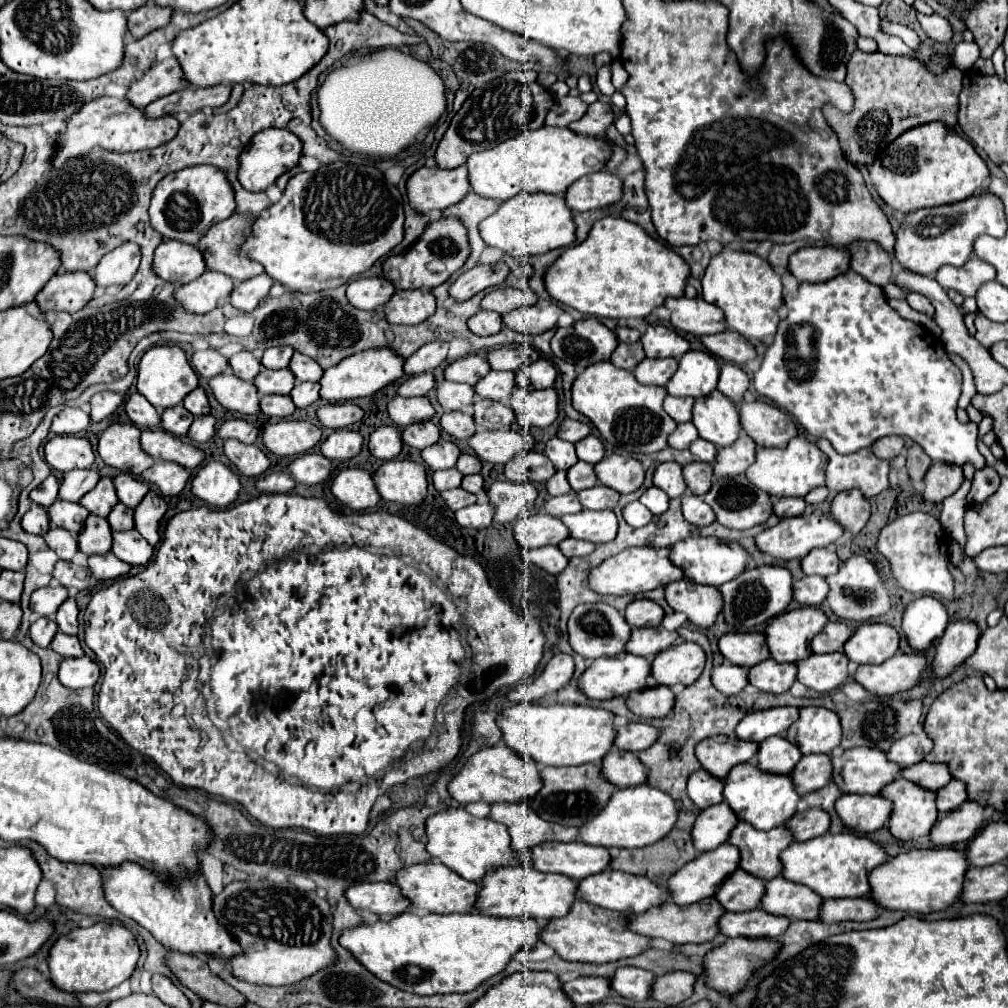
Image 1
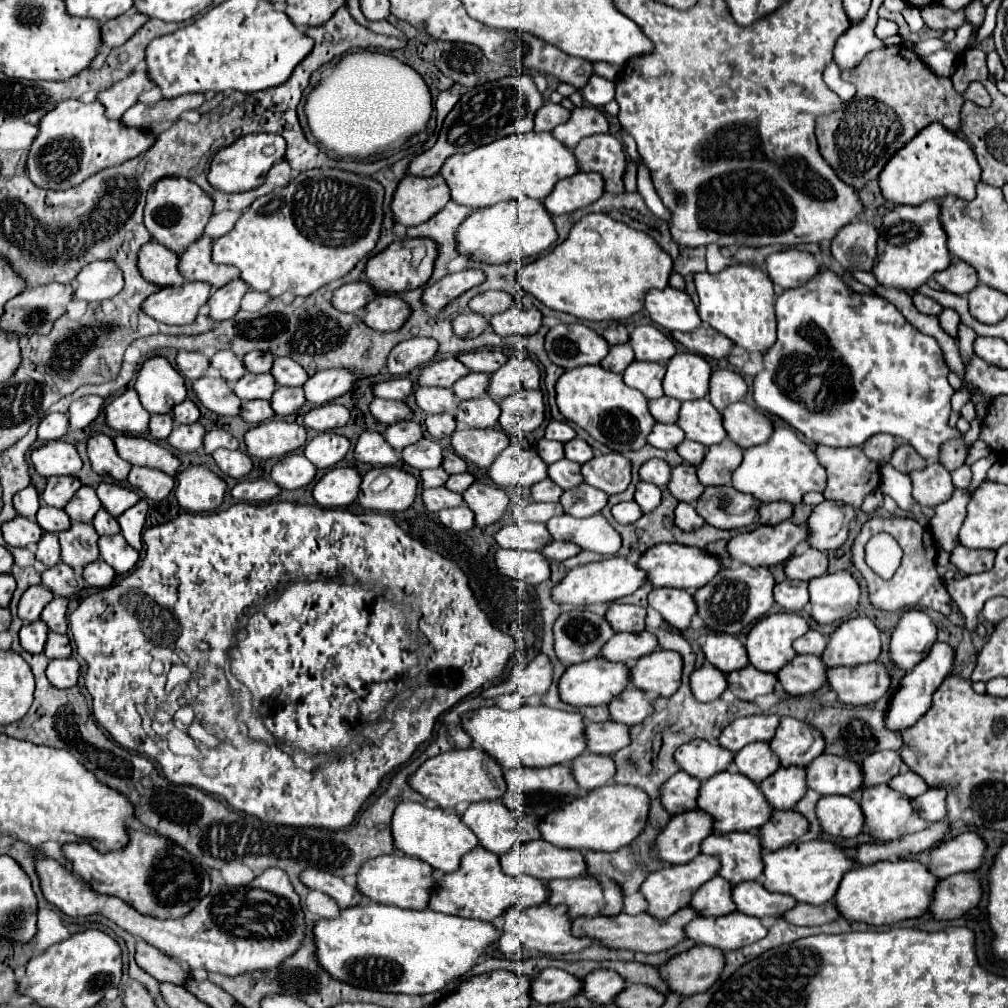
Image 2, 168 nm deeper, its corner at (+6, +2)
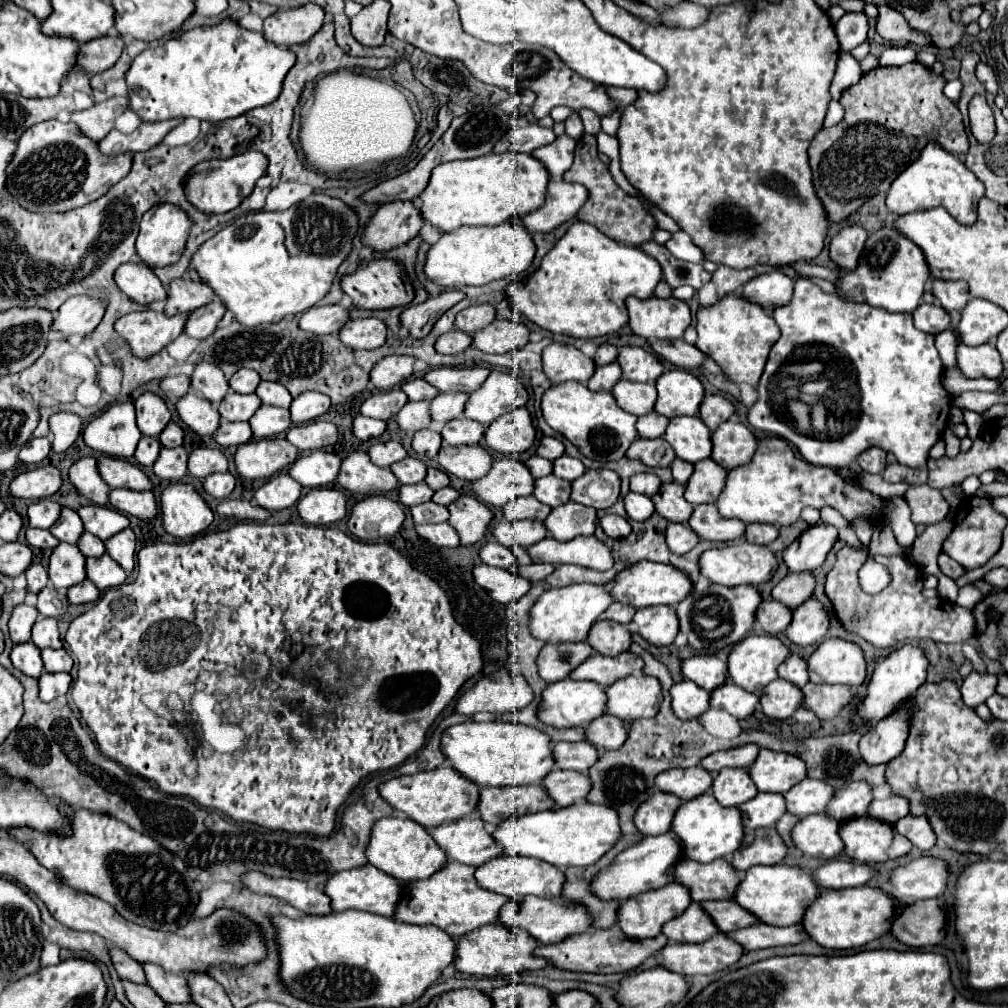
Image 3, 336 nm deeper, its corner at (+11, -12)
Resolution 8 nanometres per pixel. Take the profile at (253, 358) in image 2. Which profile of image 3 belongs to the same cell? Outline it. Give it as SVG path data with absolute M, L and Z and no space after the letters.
M241 368L237 370L231 378L229 378L229 386L233 392L239 392L239 394L251 394L257 390L257 384L261 382L261 378L257 376L255 370L251 368Z

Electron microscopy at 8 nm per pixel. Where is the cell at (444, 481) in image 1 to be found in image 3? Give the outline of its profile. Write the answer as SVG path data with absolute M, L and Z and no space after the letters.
M425 482L411 484L411 486L401 486L401 490L399 490L399 502L405 504L405 506L415 506L415 504L429 502L431 496L433 496L433 490Z

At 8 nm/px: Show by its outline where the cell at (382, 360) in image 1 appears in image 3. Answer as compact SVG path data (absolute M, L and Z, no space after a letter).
M305 392L305 394L297 396L291 404L291 408L289 408L291 410L291 420L295 424L315 420L321 414L325 414L329 410L329 406L331 406L331 402L321 392Z

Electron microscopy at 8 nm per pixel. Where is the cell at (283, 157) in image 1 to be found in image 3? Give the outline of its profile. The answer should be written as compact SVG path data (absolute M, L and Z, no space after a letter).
M245 152L227 160L209 160L197 164L185 182L185 194L197 210L207 214L223 214L237 208L255 188L255 182L267 172L267 156L261 152Z

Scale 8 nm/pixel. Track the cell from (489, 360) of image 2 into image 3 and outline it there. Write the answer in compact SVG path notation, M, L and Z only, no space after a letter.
M461 366L461 368L435 368L425 374L425 380L437 386L441 392L475 392L481 388L481 382L487 380L489 376L487 366Z

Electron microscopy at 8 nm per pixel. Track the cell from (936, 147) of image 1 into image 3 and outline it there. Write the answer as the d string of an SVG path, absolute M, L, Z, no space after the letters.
M927 144L921 156L905 170L897 180L893 180L887 192L887 208L895 214L911 214L919 210L931 210L935 206L943 206L957 222L973 224L977 218L977 200L983 196L985 188L977 180L977 176L965 168L965 164L943 150L939 144Z

